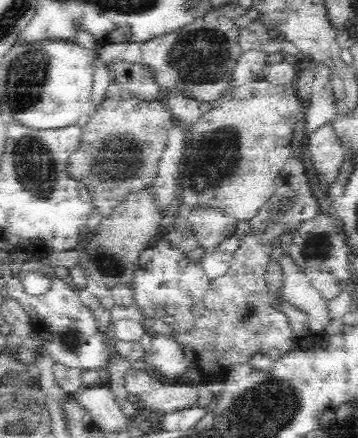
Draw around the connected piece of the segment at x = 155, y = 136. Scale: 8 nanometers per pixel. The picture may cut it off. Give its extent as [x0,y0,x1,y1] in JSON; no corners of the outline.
[68,82,174,218]

